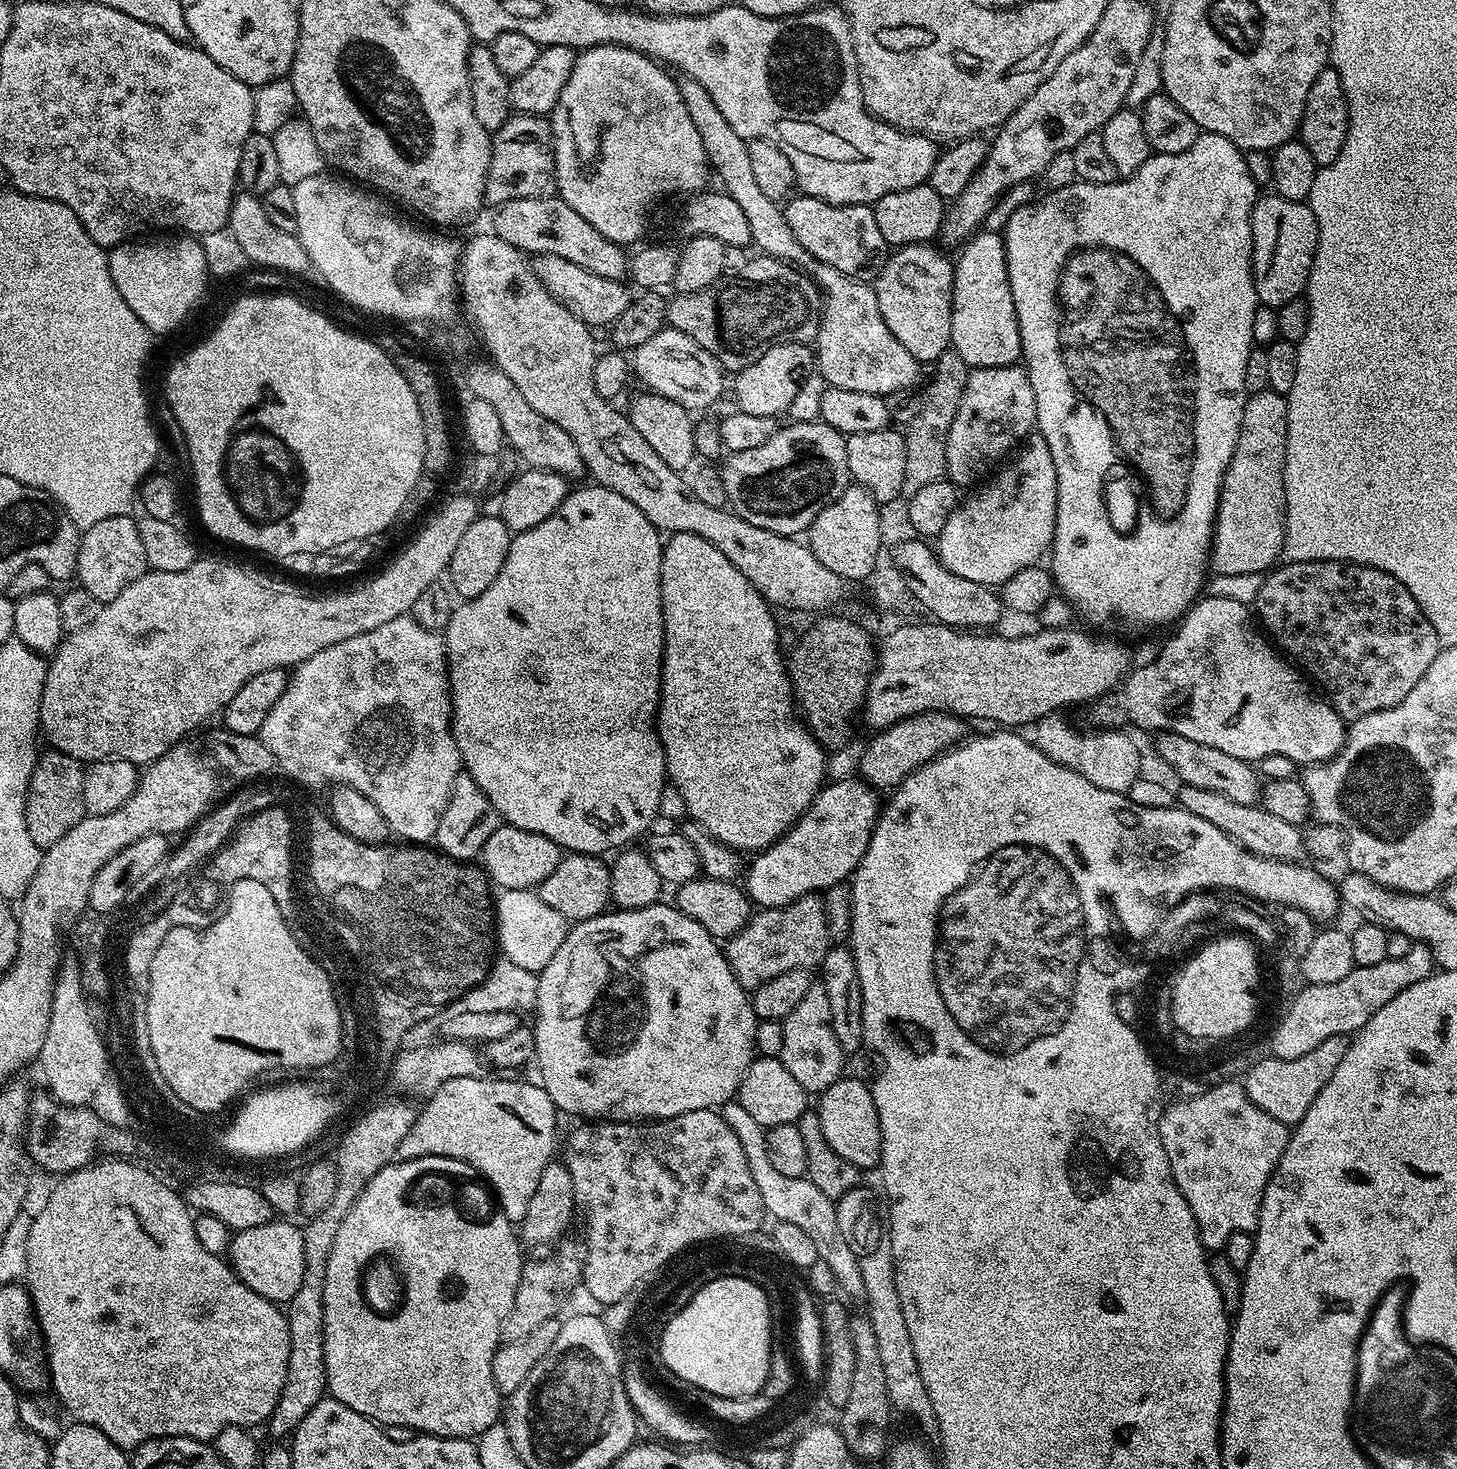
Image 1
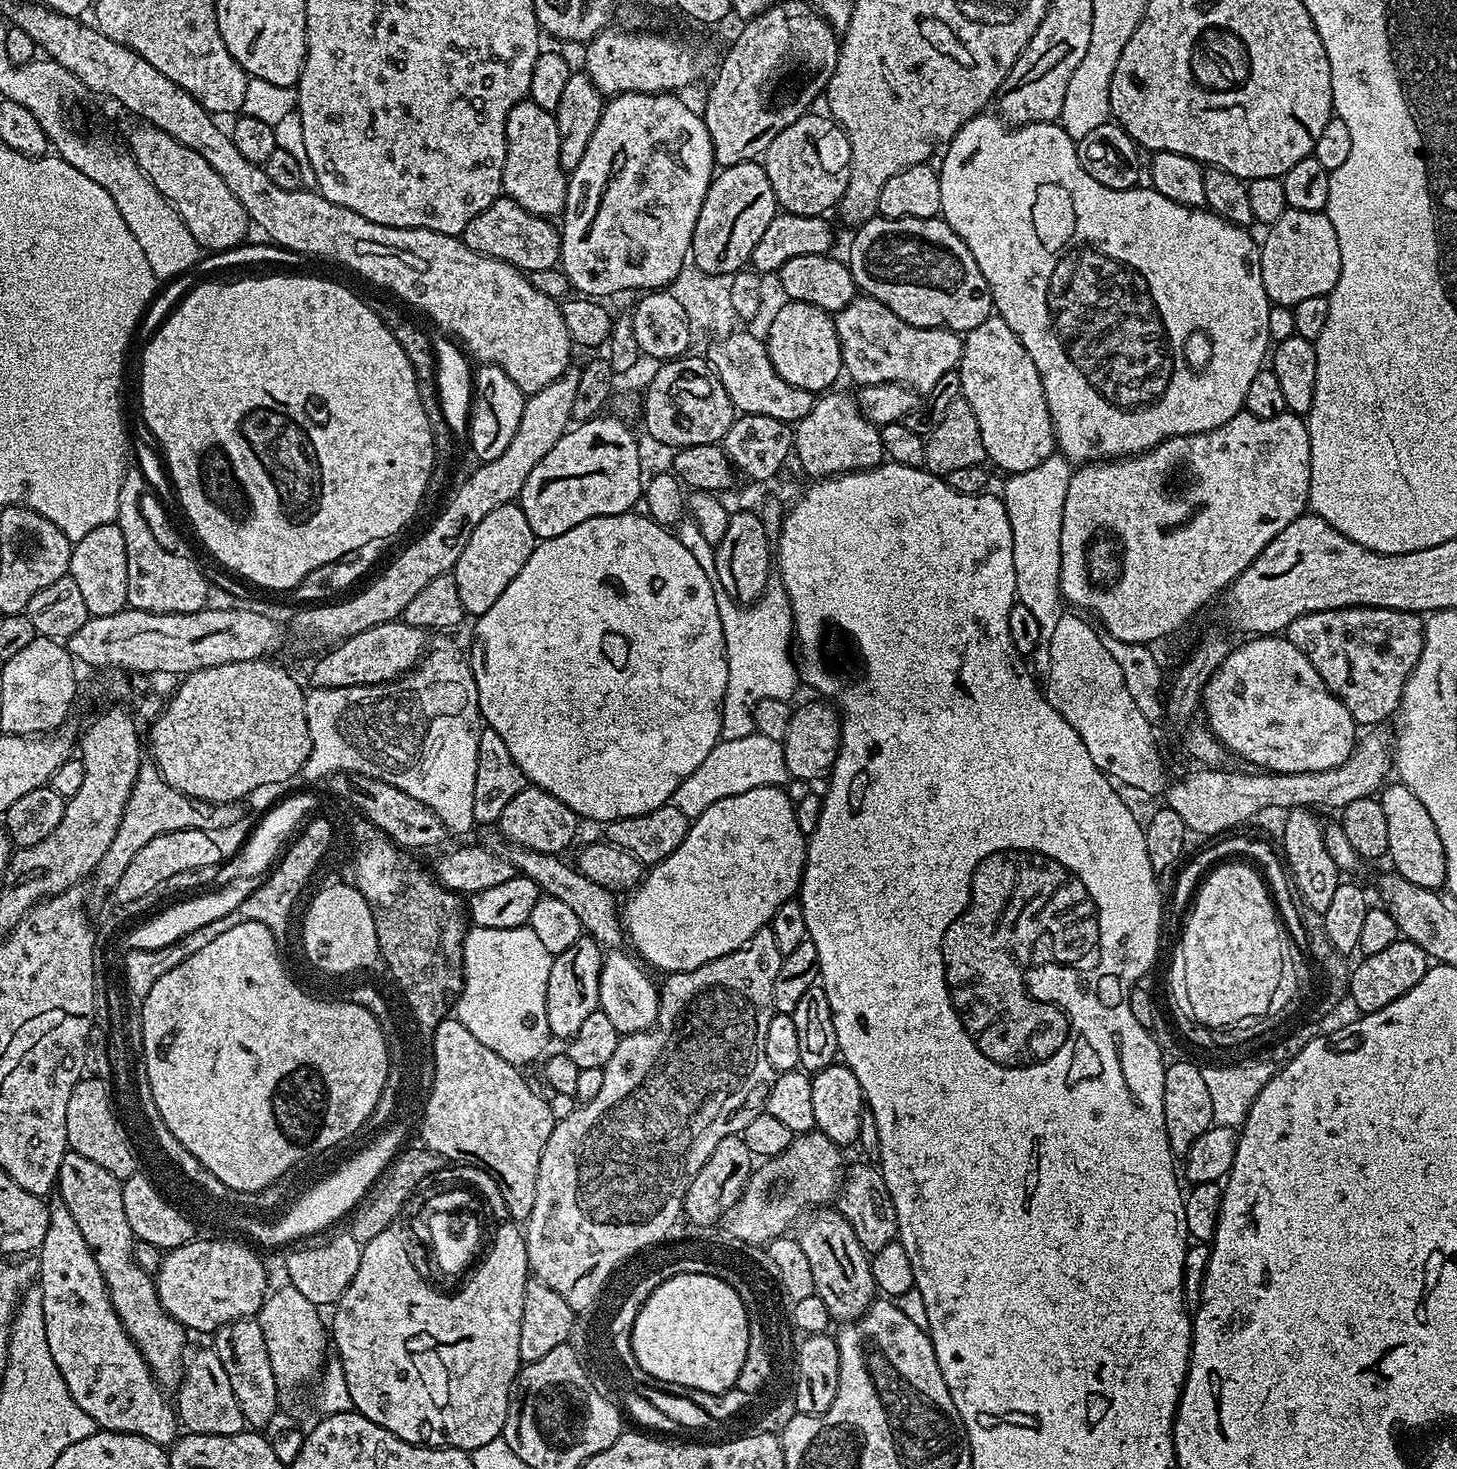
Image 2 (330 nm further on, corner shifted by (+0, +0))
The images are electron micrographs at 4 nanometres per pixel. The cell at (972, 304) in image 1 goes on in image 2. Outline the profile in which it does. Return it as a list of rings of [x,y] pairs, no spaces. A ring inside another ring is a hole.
[[[995,314],[967,332],[963,342],[964,352],[958,365],[960,390],[962,398],[970,402],[974,418],[978,418],[985,457],[993,460],[1004,474],[1034,470],[1056,448],[1056,432],[1046,406],[1042,378],[1038,378],[1038,366],[1026,354],[1018,334]]]

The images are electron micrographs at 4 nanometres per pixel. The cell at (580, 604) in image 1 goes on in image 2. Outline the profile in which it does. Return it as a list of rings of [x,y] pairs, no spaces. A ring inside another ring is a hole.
[[[636,510],[578,522],[574,530],[537,543],[526,566],[522,566],[514,582],[502,590],[498,602],[494,602],[486,614],[475,617],[476,637],[472,640],[470,655],[483,723],[506,742],[529,785],[546,790],[546,794],[554,794],[558,802],[566,802],[581,821],[625,820],[650,814],[650,810],[658,810],[671,801],[674,790],[702,766],[706,754],[710,754],[720,740],[720,707],[726,694],[727,654],[718,603],[715,602],[717,591],[714,580],[702,570],[690,550],[682,546],[677,533],[663,524],[655,524],[647,514]]]

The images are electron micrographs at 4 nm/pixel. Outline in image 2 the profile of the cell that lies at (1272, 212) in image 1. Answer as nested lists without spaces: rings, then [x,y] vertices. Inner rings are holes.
[[[1284,211],[1282,218],[1274,222],[1262,236],[1260,244],[1260,269],[1262,286],[1272,304],[1291,308],[1305,298],[1328,297],[1340,277],[1342,254],[1338,254],[1338,234],[1334,234],[1334,222],[1327,211]]]

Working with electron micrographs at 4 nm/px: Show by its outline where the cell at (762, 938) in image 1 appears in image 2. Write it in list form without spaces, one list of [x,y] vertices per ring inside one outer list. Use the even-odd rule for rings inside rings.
[[[771,927],[760,928],[750,942],[746,942],[738,950],[726,954],[722,958],[714,958],[706,962],[706,966],[698,966],[698,970],[689,972],[669,972],[663,977],[659,985],[660,1009],[656,1025],[646,1032],[635,1032],[633,1036],[621,1036],[618,1050],[610,1062],[606,1062],[602,1074],[602,1090],[594,1094],[594,1098],[583,1101],[573,1112],[557,1119],[552,1126],[550,1138],[546,1138],[546,1146],[542,1150],[542,1158],[538,1162],[538,1182],[534,1190],[534,1210],[530,1210],[526,1227],[523,1229],[526,1242],[526,1254],[531,1275],[541,1280],[550,1290],[558,1290],[562,1298],[573,1307],[584,1307],[591,1303],[596,1296],[597,1289],[608,1269],[612,1268],[620,1257],[628,1256],[633,1249],[639,1248],[649,1241],[656,1240],[664,1233],[665,1228],[672,1224],[677,1208],[681,1206],[681,1197],[684,1190],[690,1187],[690,1182],[702,1170],[702,1166],[714,1154],[714,1146],[722,1142],[722,1138],[741,1135],[744,1127],[758,1118],[758,1114],[765,1111],[770,1086],[776,1081],[777,1072],[766,1059],[766,1030],[770,1027],[770,1018],[776,1012],[774,1006],[774,978],[778,978],[778,970],[782,966],[784,956],[778,950],[778,942],[774,942]]]

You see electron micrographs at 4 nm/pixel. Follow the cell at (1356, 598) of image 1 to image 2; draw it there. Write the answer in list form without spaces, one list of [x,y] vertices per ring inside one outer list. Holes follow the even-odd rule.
[[[1389,608],[1322,610],[1294,618],[1286,638],[1310,658],[1357,725],[1380,726],[1397,715],[1404,683],[1424,649],[1424,620],[1417,613]]]

